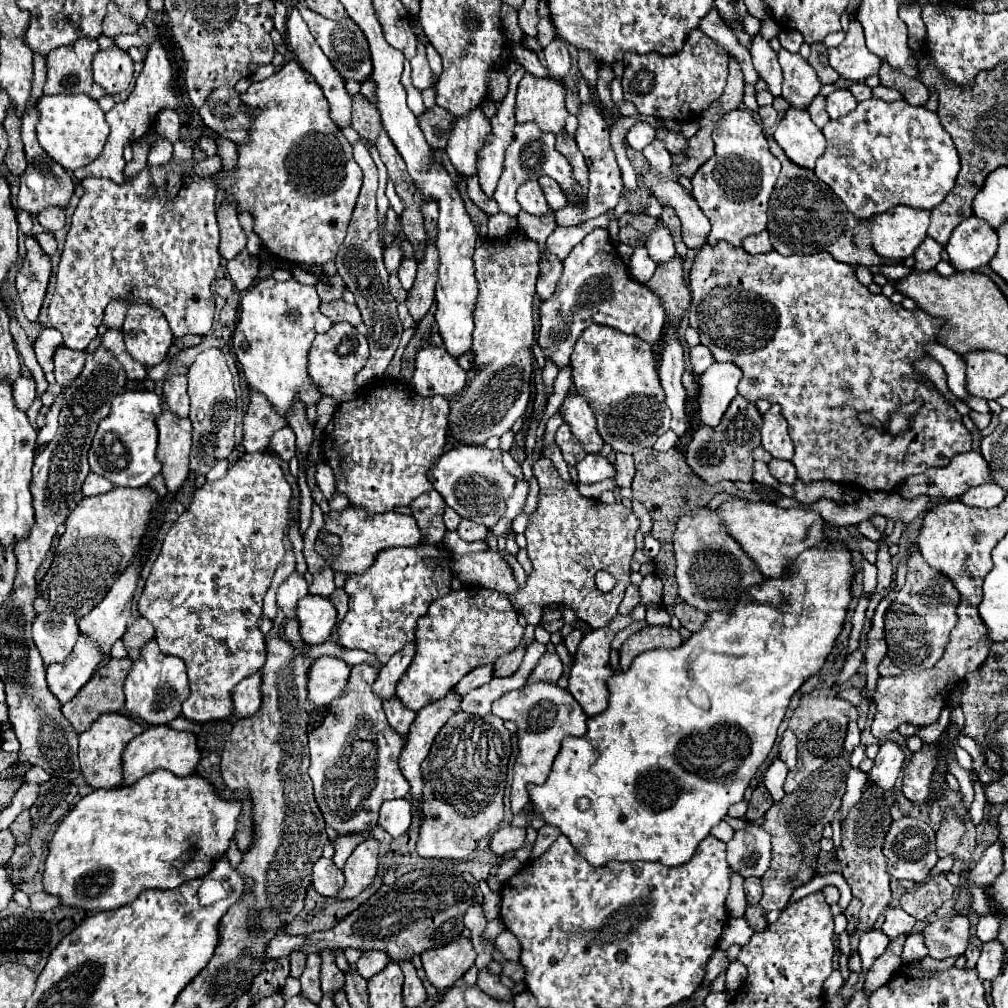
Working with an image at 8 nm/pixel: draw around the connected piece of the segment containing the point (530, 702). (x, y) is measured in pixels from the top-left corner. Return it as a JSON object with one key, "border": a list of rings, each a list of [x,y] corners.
{"border":[[[547,681],[527,683],[521,689],[503,693],[493,703],[493,707],[505,707],[503,717],[517,723],[519,755],[513,767],[515,773],[513,773],[513,785],[511,785],[511,809],[513,813],[521,813],[529,803],[529,795],[525,789],[527,783],[547,781],[549,769],[553,765],[553,759],[559,753],[563,739],[569,733],[587,733],[587,725],[585,725],[587,715],[567,689],[561,689],[559,685],[547,683]]]}

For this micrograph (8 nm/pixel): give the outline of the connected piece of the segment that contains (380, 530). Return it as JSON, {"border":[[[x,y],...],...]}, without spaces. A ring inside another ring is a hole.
{"border":[[[347,507],[341,513],[331,511],[329,519],[325,521],[325,529],[341,537],[341,553],[329,559],[329,563],[335,571],[343,571],[343,573],[363,573],[377,559],[379,551],[391,547],[417,547],[423,539],[417,521],[409,515],[391,511],[391,513],[369,517],[363,509],[355,509],[355,507]]]}

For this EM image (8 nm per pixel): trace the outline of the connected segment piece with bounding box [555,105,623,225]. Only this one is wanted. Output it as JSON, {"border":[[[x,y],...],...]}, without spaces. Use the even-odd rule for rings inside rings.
{"border":[[[581,105],[581,115],[577,119],[579,119],[579,129],[577,129],[575,141],[577,141],[579,151],[585,155],[585,161],[589,167],[589,193],[587,193],[587,201],[583,205],[567,205],[567,207],[555,211],[557,225],[579,225],[587,219],[605,215],[621,201],[621,191],[623,191],[621,167],[611,149],[609,125],[605,123],[601,111],[595,105]]]}

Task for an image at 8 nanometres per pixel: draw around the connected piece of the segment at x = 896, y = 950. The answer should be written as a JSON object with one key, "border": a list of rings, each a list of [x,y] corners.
{"border":[[[897,937],[897,939],[891,939],[887,951],[877,957],[877,961],[871,965],[871,969],[867,971],[865,975],[865,985],[863,985],[863,993],[869,997],[873,991],[877,991],[879,987],[883,987],[891,975],[901,967],[901,949],[903,949],[903,941],[905,937]]]}

